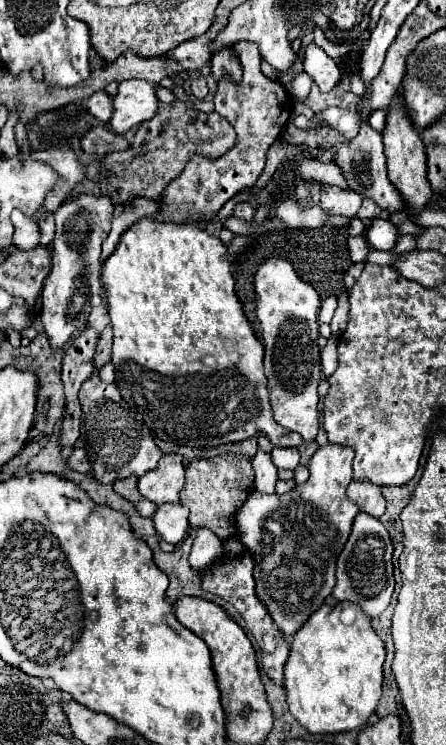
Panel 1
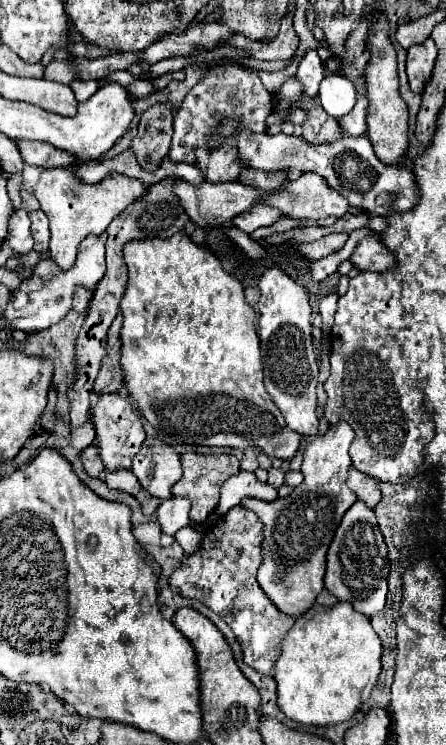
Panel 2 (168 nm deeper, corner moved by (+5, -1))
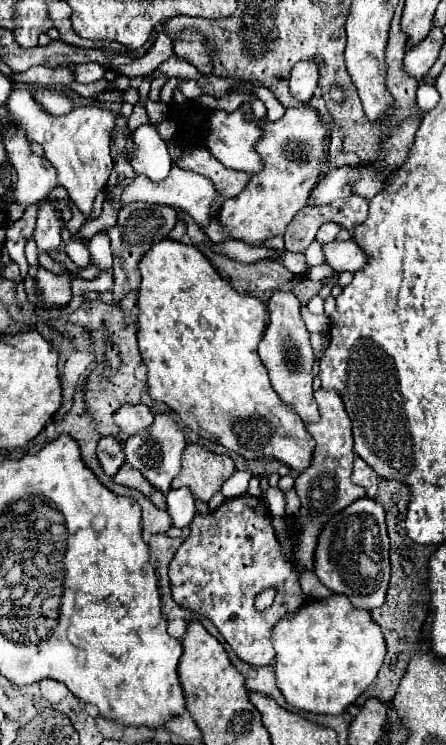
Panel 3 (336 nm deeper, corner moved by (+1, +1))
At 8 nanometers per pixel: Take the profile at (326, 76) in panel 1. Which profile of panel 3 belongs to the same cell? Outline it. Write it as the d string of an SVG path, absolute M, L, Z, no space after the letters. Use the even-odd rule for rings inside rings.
M313 60L297 62L291 70L291 80L289 80L289 90L293 98L297 98L303 104L309 104L309 100L317 90L317 80L319 80L319 68Z

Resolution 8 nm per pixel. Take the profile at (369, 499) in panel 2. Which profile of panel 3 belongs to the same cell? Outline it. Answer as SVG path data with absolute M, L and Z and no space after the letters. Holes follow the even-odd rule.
M355 458L353 464L353 474L351 474L351 482L357 486L363 486L367 490L369 498L377 496L377 484L379 484L379 476L373 472L373 468L369 464L365 464L361 458Z

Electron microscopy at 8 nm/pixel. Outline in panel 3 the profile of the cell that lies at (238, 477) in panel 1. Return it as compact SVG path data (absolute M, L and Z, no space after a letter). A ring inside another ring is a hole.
M189 444L183 452L183 468L173 480L173 488L189 488L201 502L209 502L223 482L235 472L235 462L229 456L203 450L199 444Z

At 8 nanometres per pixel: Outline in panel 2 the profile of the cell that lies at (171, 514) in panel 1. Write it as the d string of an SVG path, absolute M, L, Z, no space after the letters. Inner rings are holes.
M169 498L163 500L157 508L157 520L161 524L161 530L169 536L175 536L177 530L189 524L189 500L185 498Z

